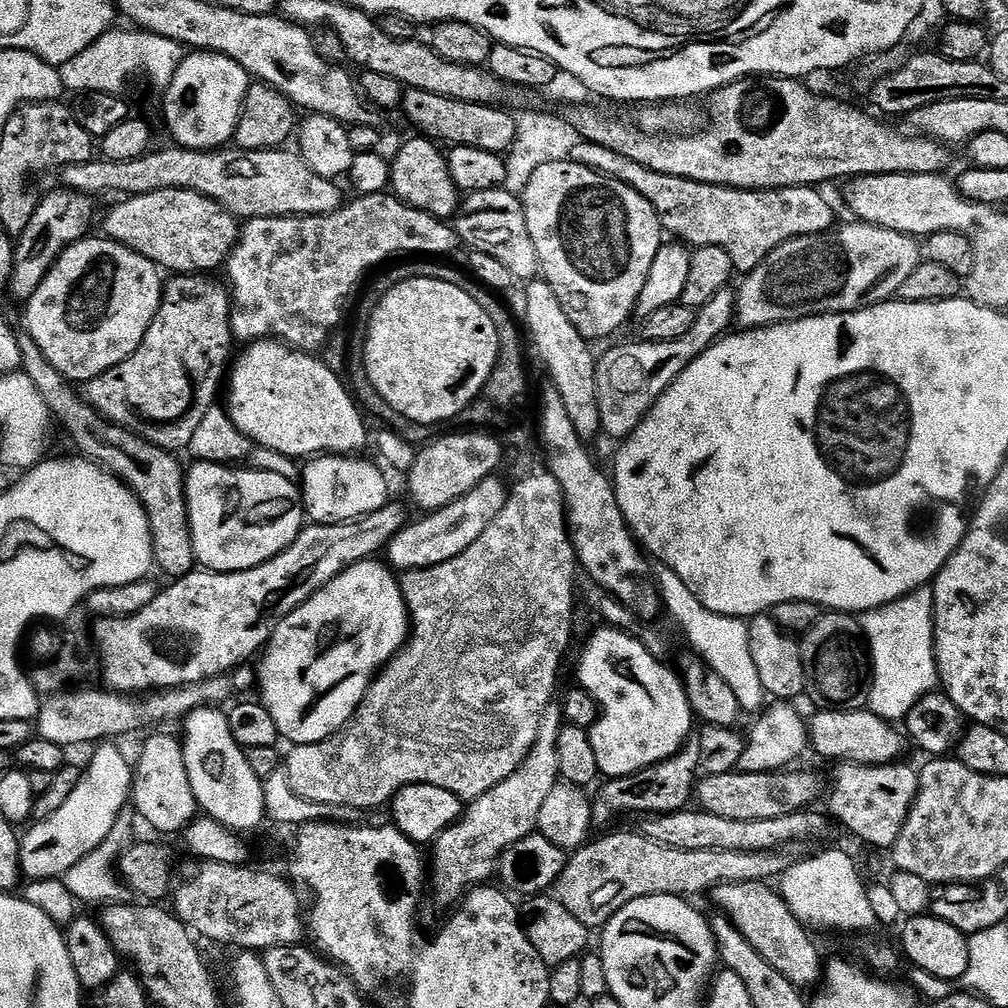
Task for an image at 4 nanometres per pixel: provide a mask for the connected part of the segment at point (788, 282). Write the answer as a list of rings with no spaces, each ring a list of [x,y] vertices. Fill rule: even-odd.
[[[840,222],[825,232],[796,236],[778,245],[753,272],[741,279],[744,281],[736,292],[735,323],[744,330],[765,328],[807,316],[856,312],[859,308],[871,308],[873,304],[893,299],[899,293],[902,282],[906,282],[906,278],[910,278],[910,274],[914,274],[914,270],[922,263],[922,248],[917,237],[873,224],[851,223]]]

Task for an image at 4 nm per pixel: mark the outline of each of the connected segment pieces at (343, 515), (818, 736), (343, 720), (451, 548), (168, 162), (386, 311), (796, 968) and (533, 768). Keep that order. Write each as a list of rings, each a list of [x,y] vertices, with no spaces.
[[[321,454],[303,465],[302,499],[309,521],[341,524],[347,520],[359,520],[389,503],[385,469],[375,468],[370,461],[360,459],[364,458],[356,454]]]
[[[833,708],[813,711],[811,720],[807,721],[808,743],[811,751],[816,751],[818,755],[825,756],[832,762],[843,762],[846,764],[894,764],[901,759],[904,752],[905,737],[901,729],[895,723],[878,718],[871,710],[861,710],[859,712],[839,712]]]
[[[376,558],[363,560],[346,570],[342,570],[342,574],[338,574],[327,586],[322,590],[318,590],[318,594],[314,594],[302,606],[298,606],[298,610],[294,610],[286,619],[280,620],[276,629],[272,632],[272,637],[268,639],[267,645],[263,649],[262,657],[264,656],[264,662],[261,666],[258,666],[258,691],[260,690],[261,696],[259,696],[259,699],[262,701],[264,708],[270,710],[270,718],[274,718],[274,726],[278,726],[281,737],[285,741],[288,739],[289,745],[322,742],[326,738],[333,736],[335,732],[340,731],[341,728],[345,728],[352,715],[358,710],[366,690],[372,685],[380,669],[390,663],[401,648],[408,643],[410,621],[408,607],[404,601],[404,591],[400,588],[397,573],[387,563],[381,562],[379,564],[380,562]]]
[[[489,478],[478,482],[474,490],[450,502],[450,506],[421,515],[421,520],[413,519],[405,524],[404,529],[396,533],[388,543],[387,563],[400,574],[417,572],[420,568],[433,568],[442,562],[450,562],[450,558],[458,558],[462,550],[474,546],[474,542],[482,538],[486,526],[490,526],[490,522],[494,522],[496,515],[504,509],[504,503],[510,495],[506,484],[504,488],[503,482],[496,479]]]
[[[225,146],[203,152],[171,147],[161,152],[150,150],[142,158],[130,162],[90,158],[85,164],[63,169],[59,173],[59,183],[93,198],[99,197],[99,192],[121,192],[119,195],[127,198],[181,188],[202,194],[221,204],[233,216],[248,220],[267,216],[329,216],[346,200],[340,193],[341,185],[316,174],[296,150],[271,148],[265,152],[242,152],[235,146]]]
[[[434,278],[401,279],[380,301],[368,320],[368,337],[362,341],[364,365],[374,382],[374,390],[414,422],[422,426],[437,426],[443,420],[463,417],[486,386],[498,362],[498,330],[490,322],[490,314],[458,286]]]
[[[759,880],[758,882],[738,882],[737,884],[719,884],[710,893],[710,899],[717,904],[719,911],[728,916],[742,936],[778,974],[790,978],[793,986],[801,990],[808,990],[811,984],[821,983],[825,961],[820,961],[820,952],[812,941],[813,933],[804,923],[786,906],[779,891],[771,883]]]
[[[559,703],[546,706],[542,722],[538,722],[538,738],[534,738],[534,746],[530,746],[530,754],[526,754],[522,766],[518,766],[510,778],[471,801],[463,816],[431,845],[430,896],[436,899],[438,907],[451,909],[459,905],[471,889],[487,885],[491,881],[488,879],[497,875],[500,855],[514,846],[514,842],[522,842],[522,838],[537,831],[538,814],[550,790],[554,790],[560,780],[558,734],[565,723],[564,709]]]

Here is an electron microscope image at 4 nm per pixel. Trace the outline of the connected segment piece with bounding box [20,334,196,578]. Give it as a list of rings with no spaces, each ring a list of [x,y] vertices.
[[[20,336],[22,350],[22,372],[38,386],[38,394],[46,402],[51,419],[58,420],[67,430],[81,457],[94,460],[106,471],[114,473],[131,492],[139,496],[150,522],[153,561],[162,568],[170,578],[179,578],[193,571],[195,556],[193,554],[192,532],[189,530],[188,503],[184,493],[185,465],[176,461],[177,457],[165,448],[154,446],[135,432],[105,420],[79,391],[74,389],[73,381],[54,370],[50,362],[38,350],[36,343],[27,336]]]

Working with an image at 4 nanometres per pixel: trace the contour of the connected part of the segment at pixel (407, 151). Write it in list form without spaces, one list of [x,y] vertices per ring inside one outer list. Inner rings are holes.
[[[420,138],[420,141],[406,141],[397,150],[396,157],[391,157],[390,192],[404,204],[443,221],[455,217],[462,203],[462,193],[456,187],[454,178],[450,178],[447,155],[442,151],[439,143],[427,138]]]

